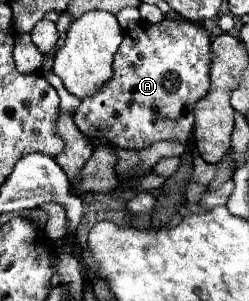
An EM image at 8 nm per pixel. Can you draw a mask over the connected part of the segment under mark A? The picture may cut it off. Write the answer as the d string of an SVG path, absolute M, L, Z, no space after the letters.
M164 18L158 24L142 22L138 28L126 32L114 56L114 80L110 80L110 84L106 84L102 92L90 96L90 100L80 102L74 114L76 126L88 138L104 136L120 148L132 150L150 148L160 140L186 142L194 126L194 104L210 90L210 64L214 58L210 44L210 32L196 22L170 18Z

